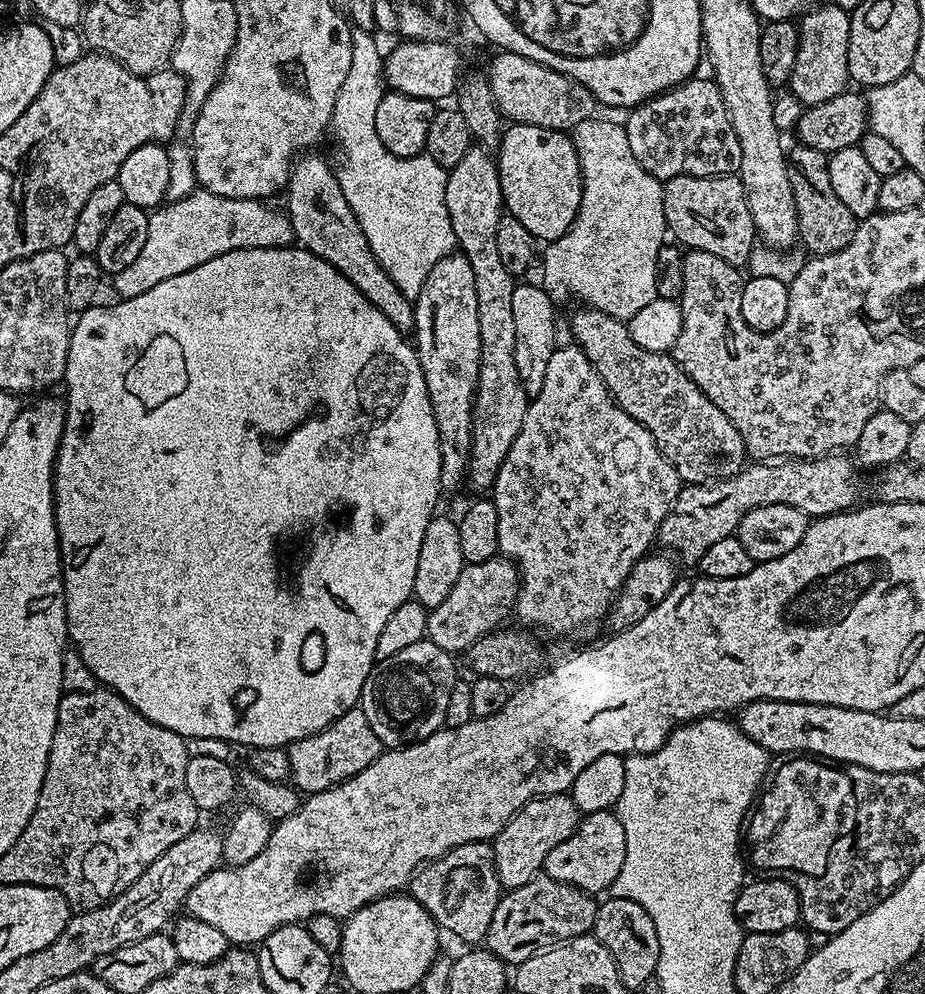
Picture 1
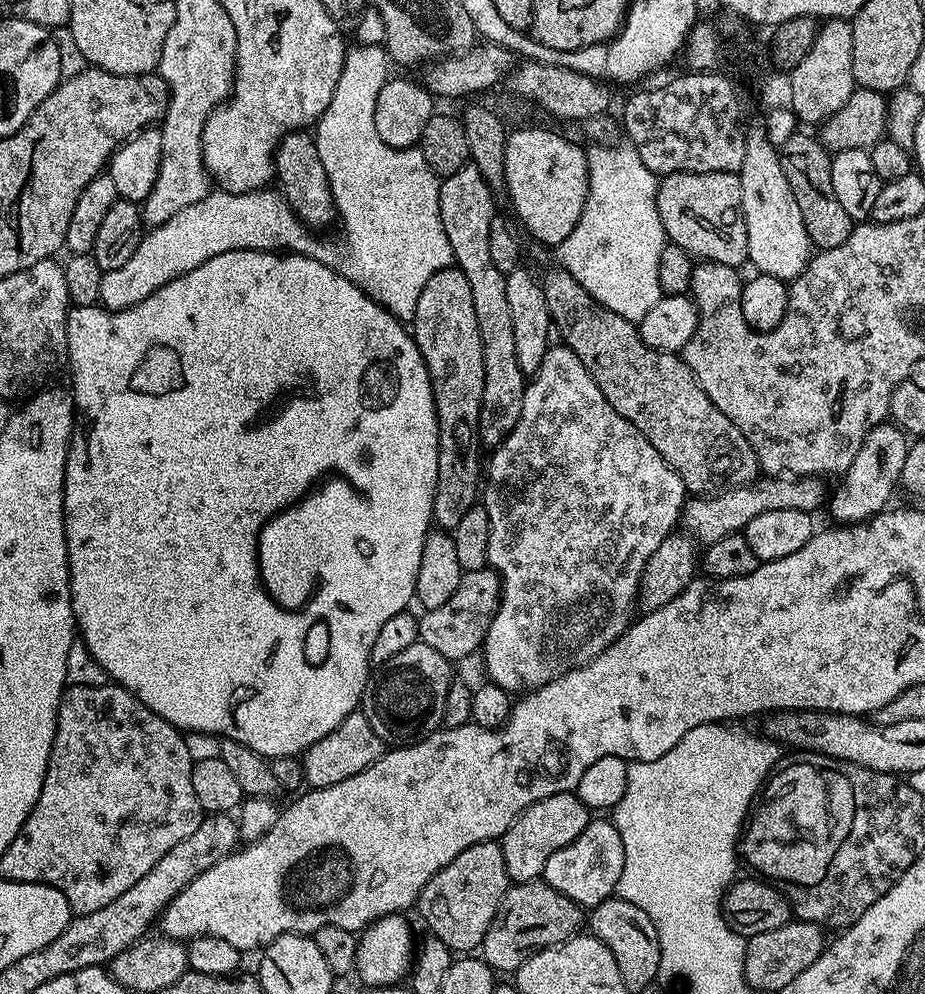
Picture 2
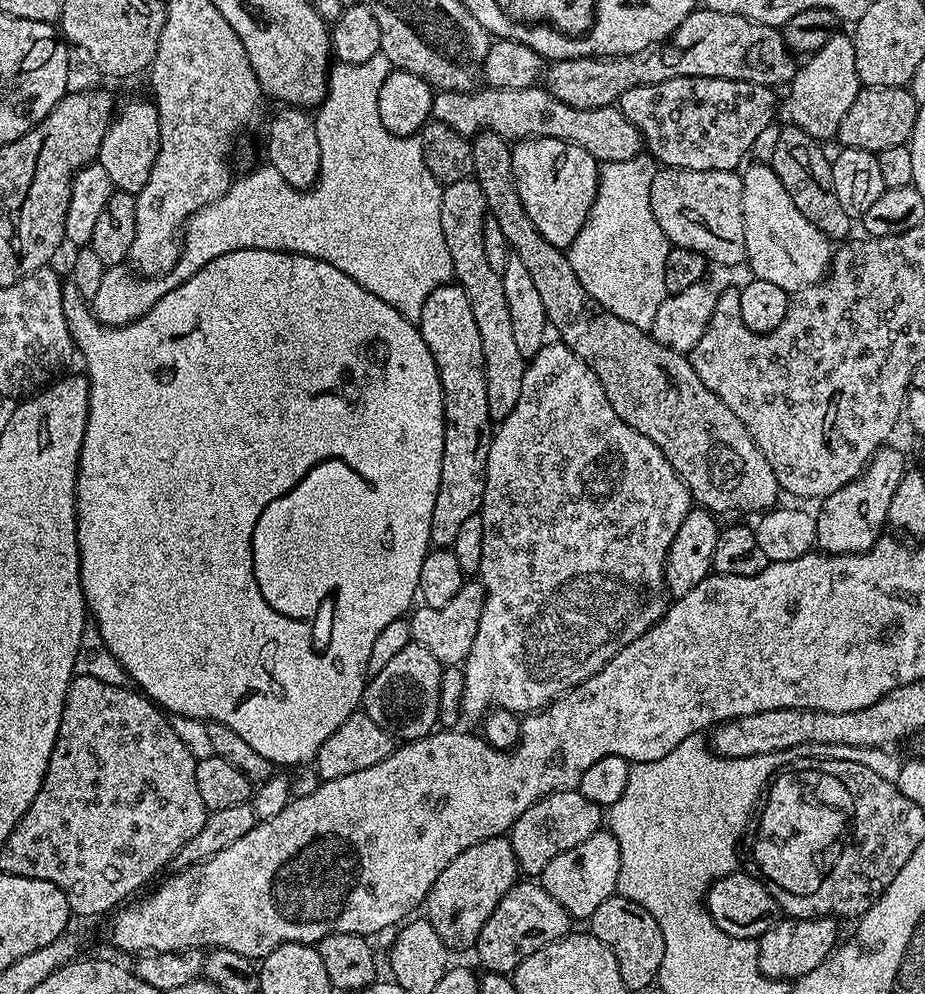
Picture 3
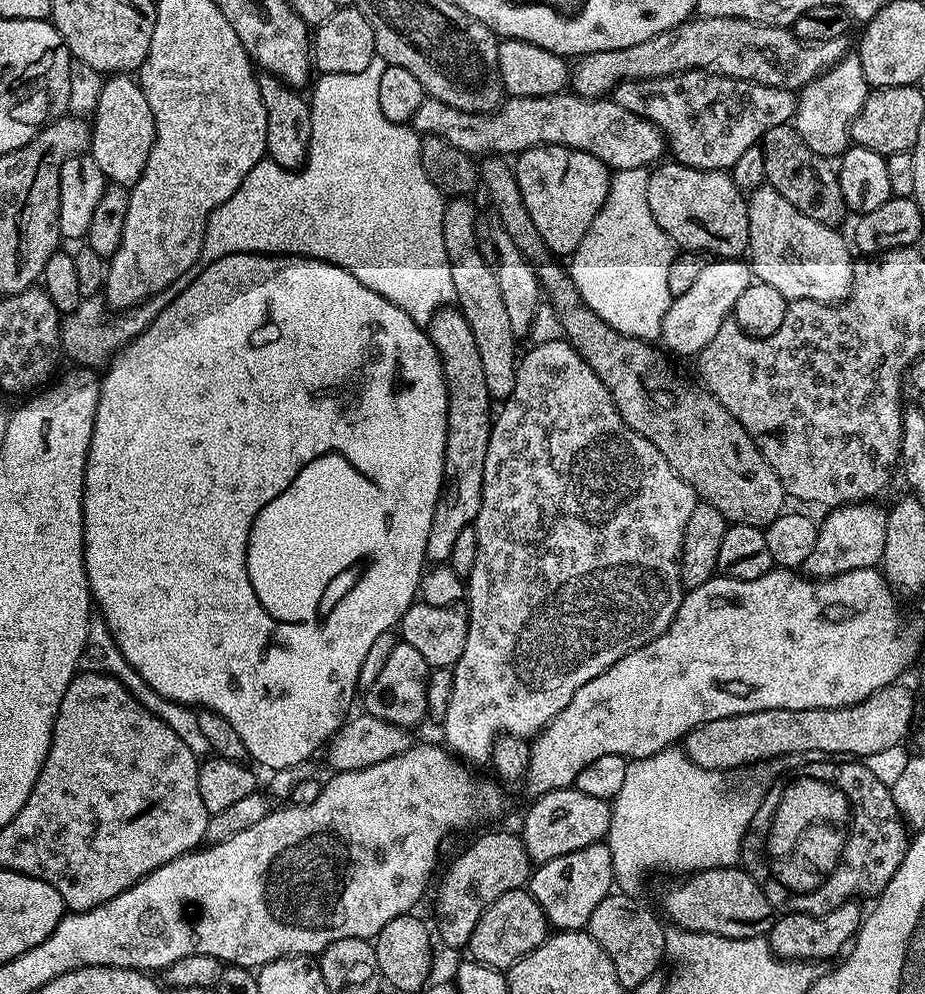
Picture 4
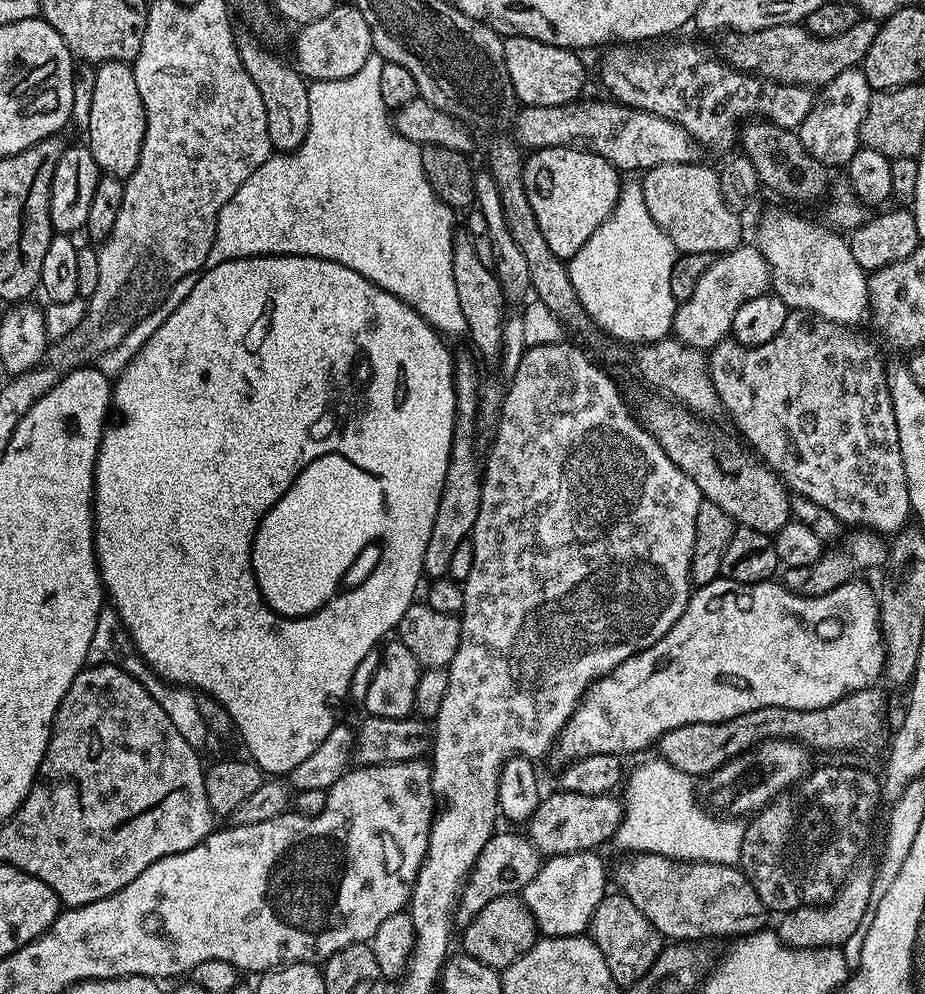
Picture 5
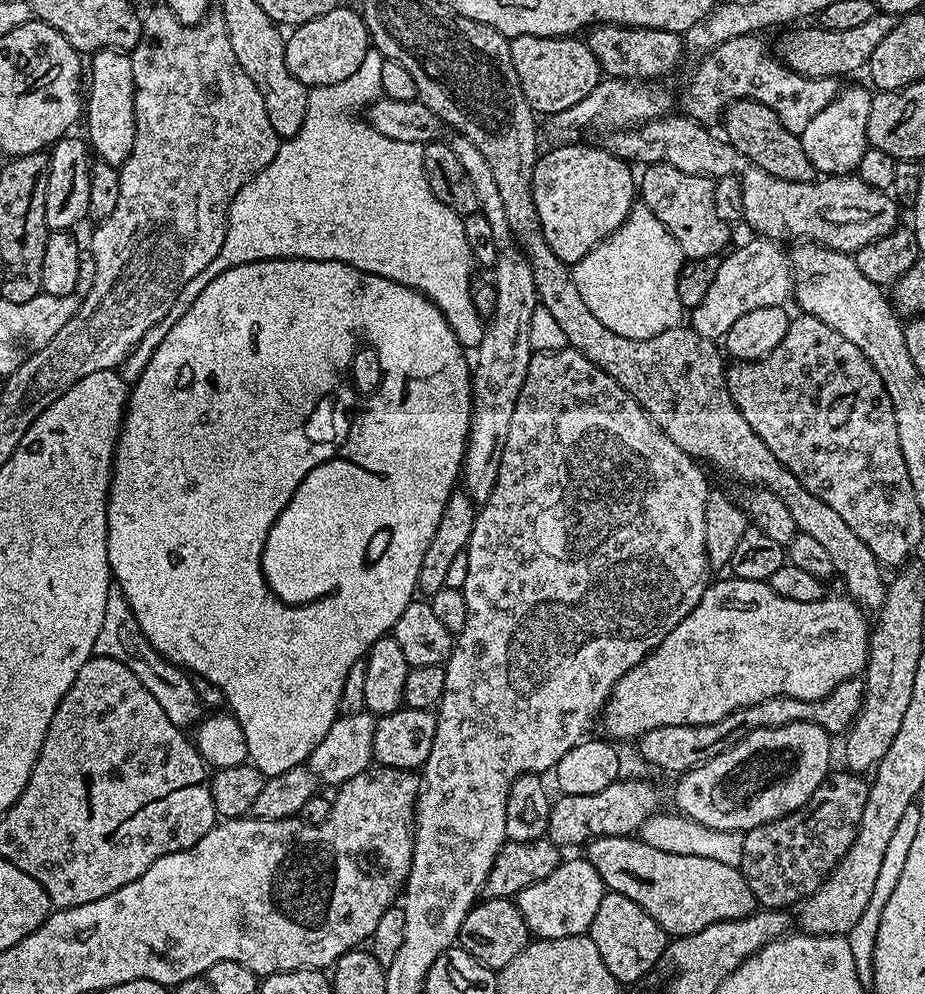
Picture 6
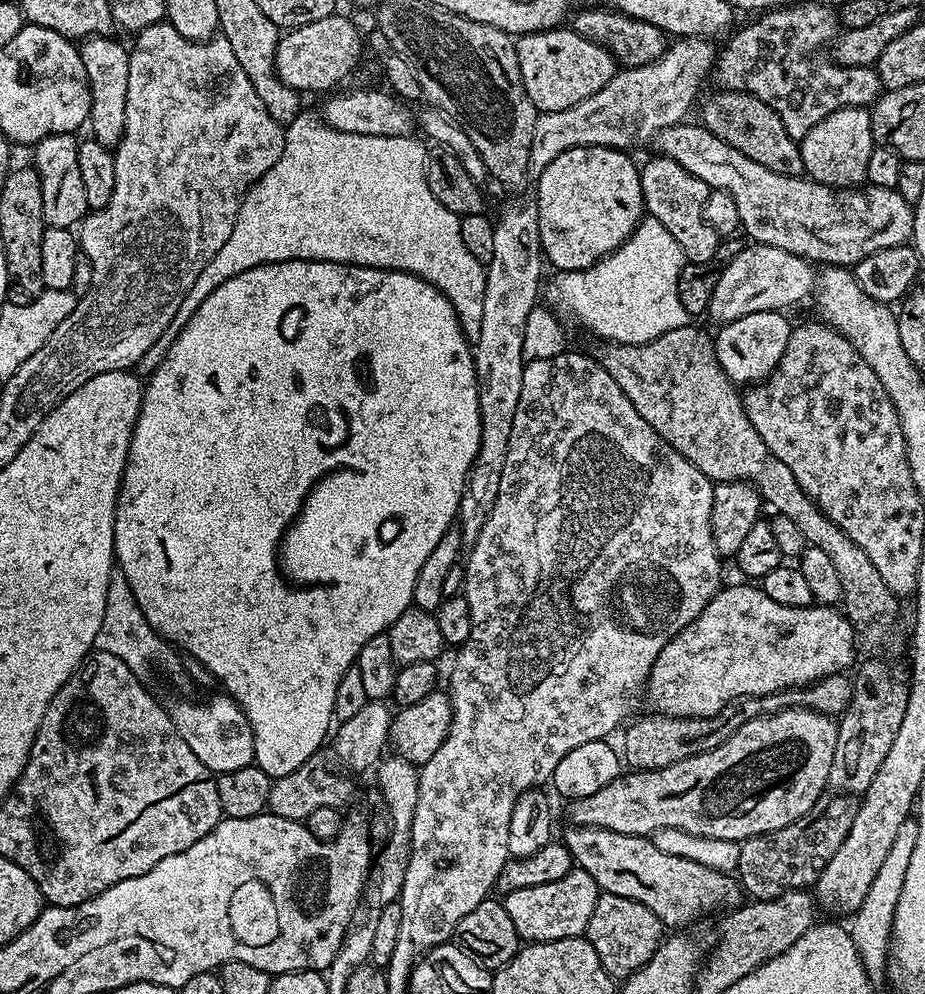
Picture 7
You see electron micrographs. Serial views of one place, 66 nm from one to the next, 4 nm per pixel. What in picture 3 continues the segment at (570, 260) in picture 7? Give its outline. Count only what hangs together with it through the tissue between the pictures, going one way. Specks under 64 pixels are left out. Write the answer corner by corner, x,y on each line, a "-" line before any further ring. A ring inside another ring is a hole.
534,138
512,144
512,165
518,198
522,198
522,206
526,206
526,214
530,214
530,222
534,222
538,234
542,234
546,242
550,242
558,249
567,250
574,242
574,238
578,238
578,230
582,230
594,206
600,181
600,164
577,144
558,138

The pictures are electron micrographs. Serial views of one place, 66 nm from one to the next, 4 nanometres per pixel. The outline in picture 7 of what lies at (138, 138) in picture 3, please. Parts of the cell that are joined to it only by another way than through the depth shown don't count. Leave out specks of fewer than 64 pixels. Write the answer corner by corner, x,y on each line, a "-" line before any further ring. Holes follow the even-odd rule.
111,35
90,36
79,45
79,49
92,95
87,127
92,130
90,134
94,140
114,148
120,143
126,126
126,85
130,78
130,58
129,49
112,39

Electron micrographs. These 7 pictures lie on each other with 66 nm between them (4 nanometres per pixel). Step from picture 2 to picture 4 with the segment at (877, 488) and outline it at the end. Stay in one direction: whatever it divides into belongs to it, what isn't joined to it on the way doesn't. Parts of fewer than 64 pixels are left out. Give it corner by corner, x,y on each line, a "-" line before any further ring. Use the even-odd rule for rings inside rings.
876,502
842,504
827,513
828,517
818,524
814,550
810,550
802,565
803,575
817,580
846,574
850,570
877,567
884,559
886,550
887,511

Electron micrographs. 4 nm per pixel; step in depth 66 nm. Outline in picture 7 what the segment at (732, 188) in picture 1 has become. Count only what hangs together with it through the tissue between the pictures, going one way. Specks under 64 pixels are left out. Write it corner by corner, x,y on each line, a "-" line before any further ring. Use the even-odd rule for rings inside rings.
659,154
653,155
653,157
653,160
646,161
640,168
640,181
647,215
658,218
658,222
662,222
662,226
666,226
666,230
670,230
674,242
678,242
678,246
682,246
682,254
687,263
712,264
715,261
716,251
720,248
722,236
713,226
707,224
707,220
703,216
703,207
707,204
710,189
706,186
706,182
702,182
702,178
694,178
694,174
690,174
690,170
682,170
682,166
678,166
678,162

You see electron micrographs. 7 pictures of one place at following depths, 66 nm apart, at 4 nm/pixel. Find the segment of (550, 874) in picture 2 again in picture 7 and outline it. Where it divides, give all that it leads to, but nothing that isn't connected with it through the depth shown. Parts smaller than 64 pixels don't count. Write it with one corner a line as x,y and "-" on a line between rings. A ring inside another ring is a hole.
573,870
558,882
546,882
542,886
526,886
526,890
514,890
503,897
506,914
514,922
521,941
561,940
571,936
584,936
588,930
590,914
600,897
600,887
590,874

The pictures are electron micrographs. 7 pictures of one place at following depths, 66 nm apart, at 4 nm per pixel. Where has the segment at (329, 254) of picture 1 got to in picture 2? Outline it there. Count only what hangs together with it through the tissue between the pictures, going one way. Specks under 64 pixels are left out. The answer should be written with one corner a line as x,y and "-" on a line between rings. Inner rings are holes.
301,130
299,132
287,132
280,139
280,145
276,147
276,175
275,179
280,180
278,185
279,191
282,193
292,211
309,226
315,224
324,224
328,219
336,216
336,203
332,200
332,191
330,190
330,182
326,174
326,166
322,166
322,158
318,154
318,146
316,145
316,137
311,131

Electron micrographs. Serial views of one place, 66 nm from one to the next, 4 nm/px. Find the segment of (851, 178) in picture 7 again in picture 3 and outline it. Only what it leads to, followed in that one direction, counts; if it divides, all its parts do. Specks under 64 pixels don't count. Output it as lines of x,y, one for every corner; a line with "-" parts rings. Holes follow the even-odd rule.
837,30
817,52
811,53
797,67
796,77
792,79
788,92
788,117
810,138
821,142
835,137
838,126
842,126
842,117
850,106
854,106
854,98
861,90
858,78
858,66
854,62
854,42
851,35

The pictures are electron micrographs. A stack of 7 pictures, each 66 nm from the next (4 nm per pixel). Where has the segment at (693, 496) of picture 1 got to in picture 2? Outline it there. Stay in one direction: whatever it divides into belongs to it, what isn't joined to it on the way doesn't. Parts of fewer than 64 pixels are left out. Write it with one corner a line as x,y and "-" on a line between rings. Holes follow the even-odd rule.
757,478
740,488
729,488
707,498
692,498
684,505
682,528
687,535
701,545
707,546
735,532
743,533
744,527
758,514
770,510
802,510
809,514
825,503
825,481
820,478

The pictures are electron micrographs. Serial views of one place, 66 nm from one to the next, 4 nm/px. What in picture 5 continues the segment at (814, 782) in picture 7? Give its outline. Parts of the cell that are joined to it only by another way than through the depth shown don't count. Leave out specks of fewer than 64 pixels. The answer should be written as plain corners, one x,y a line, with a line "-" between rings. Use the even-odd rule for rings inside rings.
763,740
707,777
707,807
728,818
751,817
777,796
783,796
799,785
813,767
811,755
813,753
797,740
-
555,790
543,797
538,810
527,823
526,835
532,845
545,857
590,852
599,849
615,837
618,826
624,817
624,805
616,794
574,794

